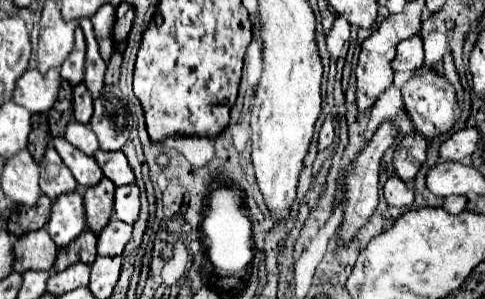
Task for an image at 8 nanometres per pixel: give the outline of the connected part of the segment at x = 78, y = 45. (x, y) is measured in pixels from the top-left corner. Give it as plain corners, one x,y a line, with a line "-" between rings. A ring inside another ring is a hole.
78,27
74,49
62,65
62,79
66,79
70,85
82,83
82,79
84,79
84,59
86,59
86,41
84,41
82,29

